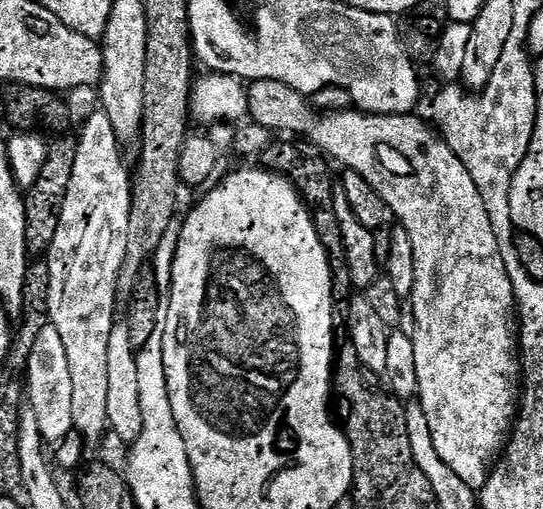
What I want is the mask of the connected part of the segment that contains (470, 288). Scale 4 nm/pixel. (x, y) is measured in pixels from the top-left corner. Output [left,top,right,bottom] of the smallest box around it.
[327,108,521,491]

